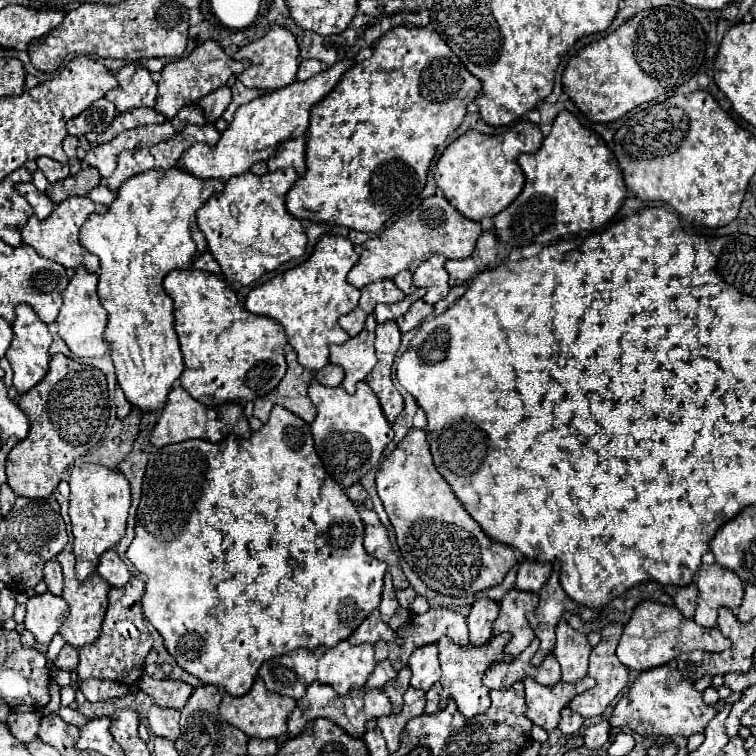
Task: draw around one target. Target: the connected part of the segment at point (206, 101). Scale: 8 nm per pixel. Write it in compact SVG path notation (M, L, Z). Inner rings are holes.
M223 86L223 88L203 96L197 104L201 106L207 122L215 124L221 118L221 114L225 112L225 108L229 106L229 102L231 102L231 90L229 90L229 86Z

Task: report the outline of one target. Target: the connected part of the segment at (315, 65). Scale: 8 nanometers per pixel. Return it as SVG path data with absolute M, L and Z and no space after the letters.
M303 60L299 64L299 72L297 72L297 80L309 80L313 76L317 76L323 70L319 60Z

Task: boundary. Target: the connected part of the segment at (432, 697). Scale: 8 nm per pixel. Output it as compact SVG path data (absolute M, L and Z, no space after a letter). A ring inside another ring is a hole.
M435 682L427 692L427 706L425 706L427 714L433 714L435 710L439 710L439 698L441 698L441 684Z

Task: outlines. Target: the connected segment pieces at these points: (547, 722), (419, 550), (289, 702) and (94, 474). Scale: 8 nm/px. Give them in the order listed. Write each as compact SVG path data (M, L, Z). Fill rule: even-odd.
M585 676L573 684L559 682L555 686L541 686L539 682L529 678L523 682L525 682L527 718L545 730L557 728L559 712L571 702L573 696L595 688L595 680L591 676Z
M411 428L385 458L375 480L377 494L395 528L399 550L429 588L451 596L471 596L503 582L515 564L513 548L493 542L453 496L449 484L433 466L425 430Z
M257 678L251 686L251 690L245 696L231 696L223 694L223 700L219 704L219 714L239 730L243 730L247 736L257 736L257 738L277 738L287 732L287 718L291 710L297 706L295 698L289 696L279 696L275 692L269 692L263 684L261 678Z
M83 464L71 468L69 476L69 518L73 532L73 552L75 552L75 574L79 582L85 582L99 564L103 552L115 548L125 536L127 512L131 506L129 482L121 472L113 472L101 464Z

